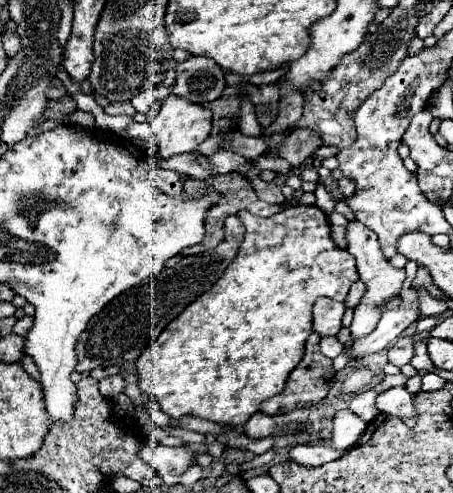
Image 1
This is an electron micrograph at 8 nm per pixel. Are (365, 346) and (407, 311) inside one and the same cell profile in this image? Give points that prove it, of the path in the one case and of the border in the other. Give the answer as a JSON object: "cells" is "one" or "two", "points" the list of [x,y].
{"cells":"one","points":[[365,345]]}

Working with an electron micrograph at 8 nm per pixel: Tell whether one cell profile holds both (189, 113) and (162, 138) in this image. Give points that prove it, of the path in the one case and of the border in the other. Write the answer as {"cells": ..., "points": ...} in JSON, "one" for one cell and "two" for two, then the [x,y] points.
{"cells":"one","points":[[164,134]]}

